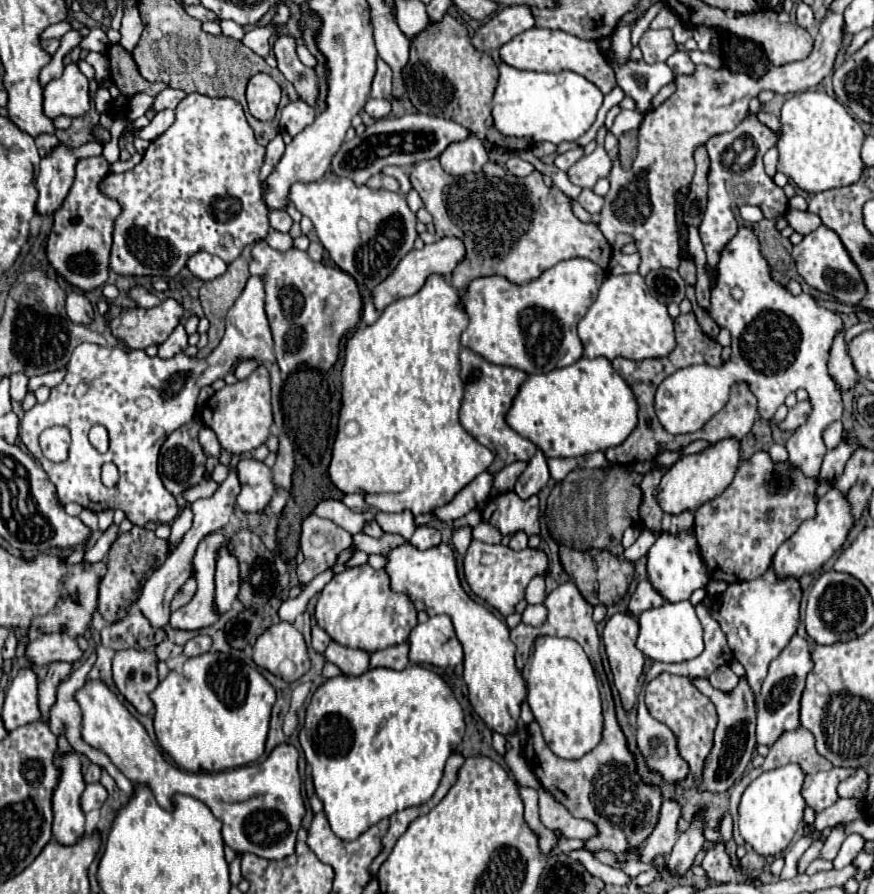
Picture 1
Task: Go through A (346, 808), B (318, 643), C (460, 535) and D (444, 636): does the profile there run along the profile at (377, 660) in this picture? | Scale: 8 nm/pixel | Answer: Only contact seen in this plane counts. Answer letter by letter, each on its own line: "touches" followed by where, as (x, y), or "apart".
A: touches (390, 668)
B: apart
C: apart
D: touches (408, 653)

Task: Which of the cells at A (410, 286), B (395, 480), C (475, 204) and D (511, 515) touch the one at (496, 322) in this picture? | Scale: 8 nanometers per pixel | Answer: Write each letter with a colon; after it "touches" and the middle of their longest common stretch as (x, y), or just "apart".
A: apart
B: touches (468, 319)
C: touches (538, 276)
D: apart

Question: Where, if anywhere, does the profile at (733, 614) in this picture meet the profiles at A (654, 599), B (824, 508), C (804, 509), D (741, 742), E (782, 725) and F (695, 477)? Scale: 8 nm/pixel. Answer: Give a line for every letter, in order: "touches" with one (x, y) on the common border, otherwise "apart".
A: apart
B: touches (779, 577)
C: touches (751, 579)
D: touches (750, 687)
E: touches (771, 661)
F: apart

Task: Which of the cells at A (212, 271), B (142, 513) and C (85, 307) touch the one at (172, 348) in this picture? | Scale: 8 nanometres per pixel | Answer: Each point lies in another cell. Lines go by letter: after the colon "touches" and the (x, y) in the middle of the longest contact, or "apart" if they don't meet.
A: apart
B: touches (170, 357)
C: apart

